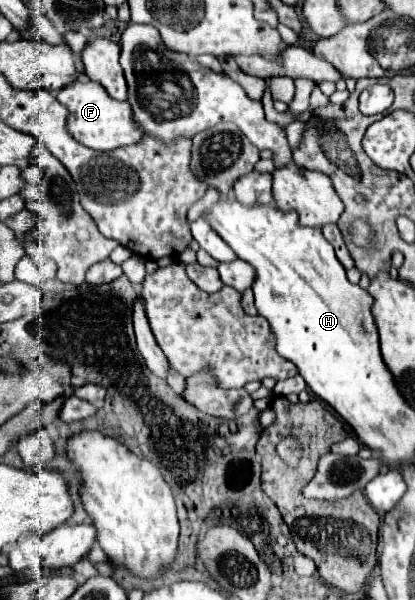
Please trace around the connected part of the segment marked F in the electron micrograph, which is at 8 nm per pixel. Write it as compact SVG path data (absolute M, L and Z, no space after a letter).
M76 80L72 86L64 86L64 90L58 90L56 94L58 102L64 104L70 110L68 116L68 132L84 146L100 152L116 150L122 146L132 146L144 138L140 130L136 130L136 122L132 118L132 108L128 102L118 102L108 96L104 88L98 86L98 82L92 80Z

